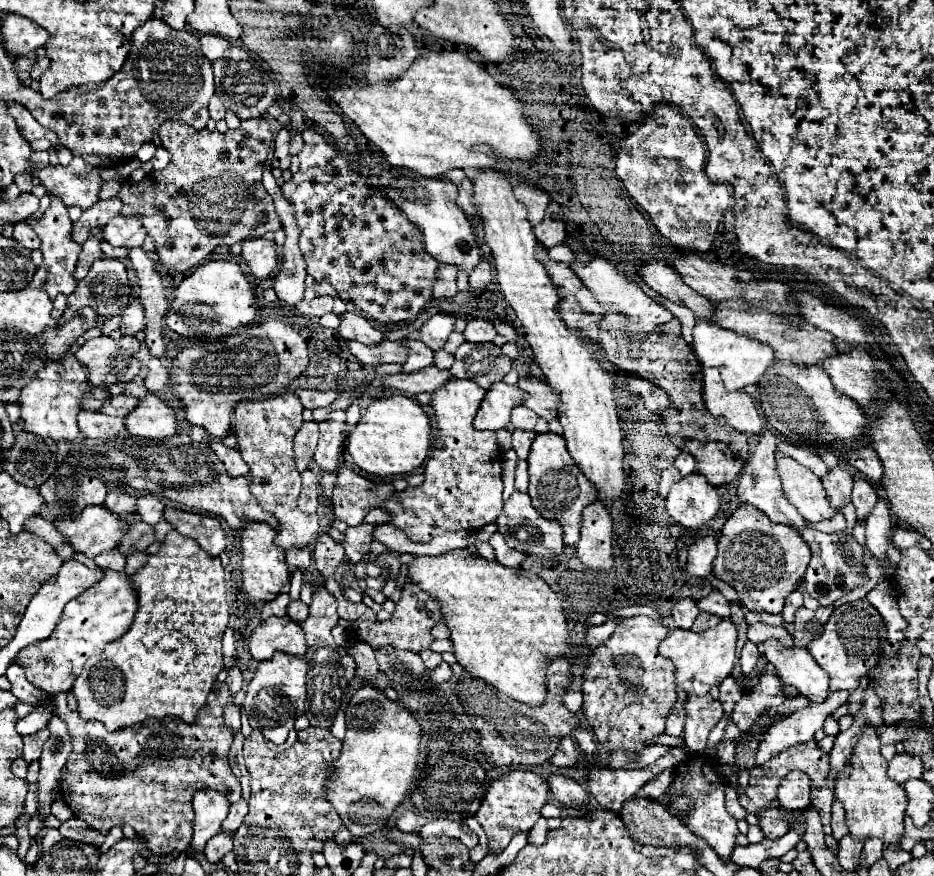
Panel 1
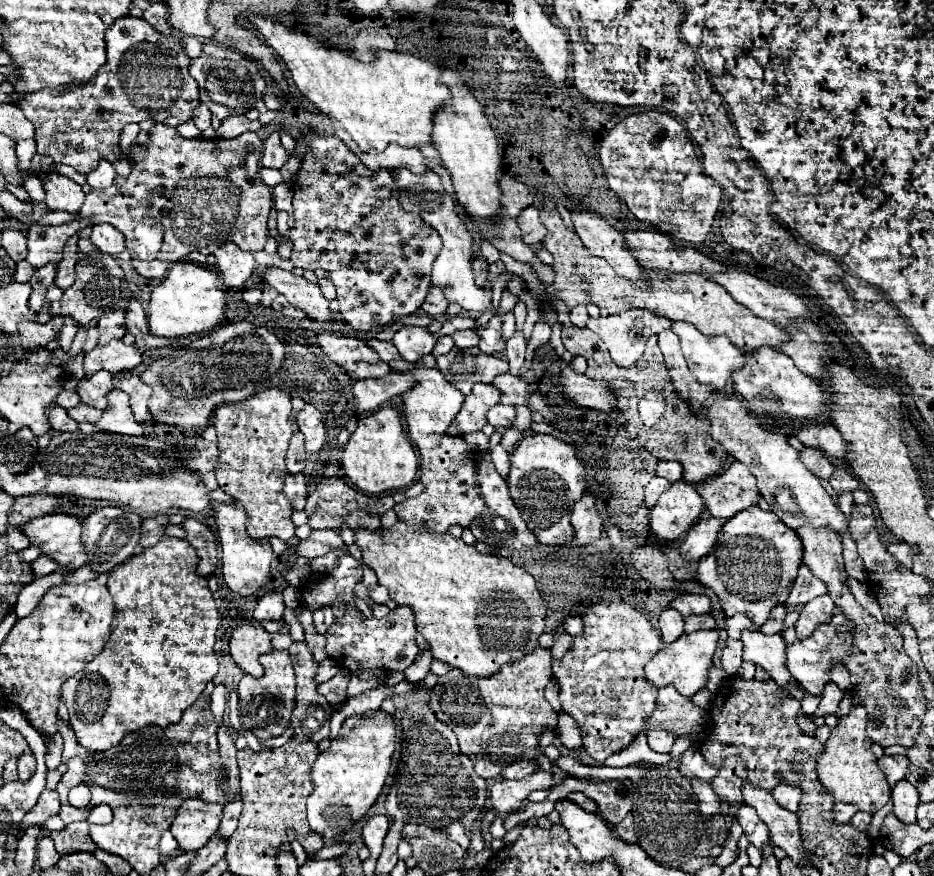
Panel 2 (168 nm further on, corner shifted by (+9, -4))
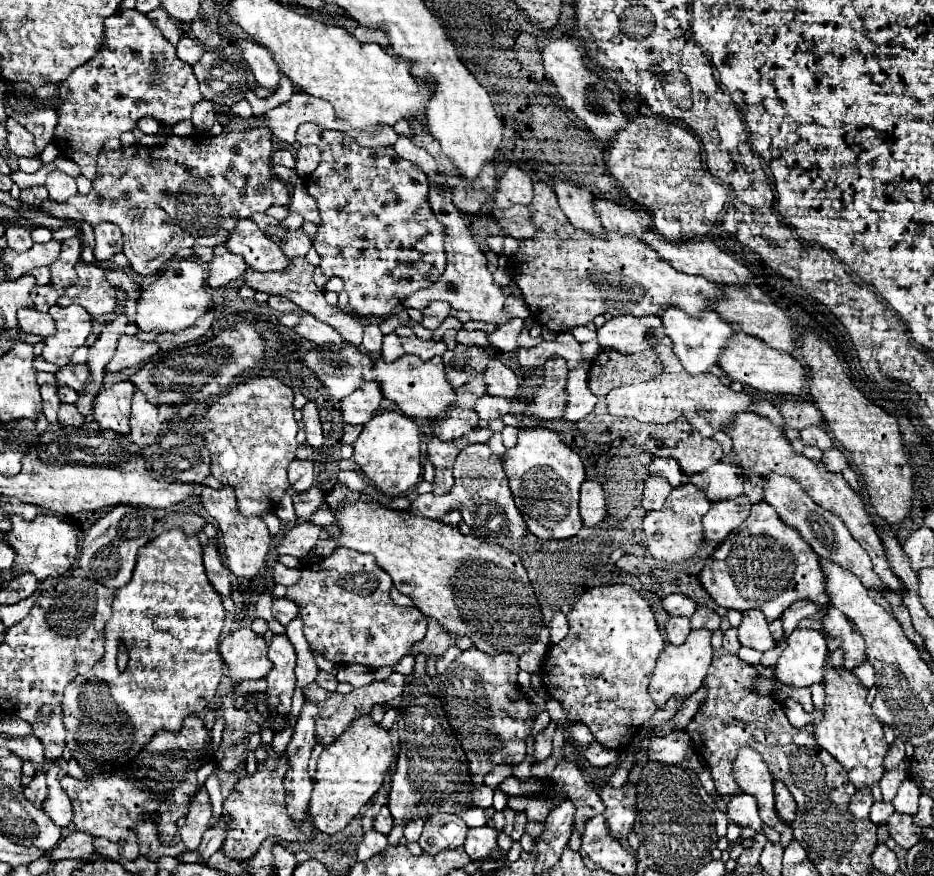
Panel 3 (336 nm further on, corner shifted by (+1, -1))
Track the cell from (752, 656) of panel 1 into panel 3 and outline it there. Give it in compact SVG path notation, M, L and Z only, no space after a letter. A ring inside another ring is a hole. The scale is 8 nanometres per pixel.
M729 629L729 631L725 631L723 647L725 647L729 653L733 653L733 655L737 655L737 653L739 653L741 643L739 643L739 637L737 637L737 629Z

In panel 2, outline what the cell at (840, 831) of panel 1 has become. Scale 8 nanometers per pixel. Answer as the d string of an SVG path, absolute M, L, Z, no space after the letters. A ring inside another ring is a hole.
M837 802L835 804L835 810L833 810L833 818L843 824L843 822L849 822L855 812L857 812L857 808L853 804L839 804Z

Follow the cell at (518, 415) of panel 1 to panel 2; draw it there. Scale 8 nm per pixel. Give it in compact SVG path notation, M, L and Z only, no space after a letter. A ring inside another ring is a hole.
M497 404L495 408L487 410L487 422L489 422L493 428L507 428L513 420L515 420L515 408L513 408L513 406Z

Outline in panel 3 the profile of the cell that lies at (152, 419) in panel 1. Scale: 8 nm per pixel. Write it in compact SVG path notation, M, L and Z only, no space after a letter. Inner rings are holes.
M121 381L109 389L101 389L93 403L93 419L101 425L101 429L129 433L129 411L133 391L135 387L129 381Z

